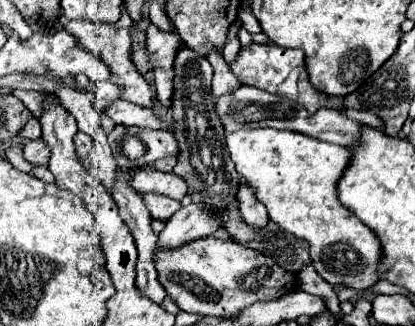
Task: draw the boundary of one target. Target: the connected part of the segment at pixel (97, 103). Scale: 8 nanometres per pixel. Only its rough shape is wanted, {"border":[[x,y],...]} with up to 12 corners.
{"border":[[111,81],[89,87],[95,93],[91,101],[97,111],[107,107],[107,101],[119,97],[119,87]]}

